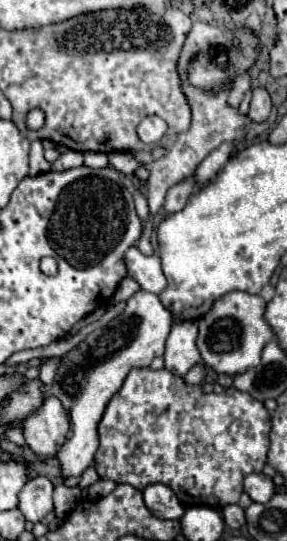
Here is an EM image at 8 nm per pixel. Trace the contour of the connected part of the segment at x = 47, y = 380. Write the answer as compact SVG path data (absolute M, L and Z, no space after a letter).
M54 356L54 358L48 358L42 366L40 366L40 374L38 374L38 380L44 384L44 386L50 386L54 376L56 376L56 370L60 368L62 364L62 358Z

